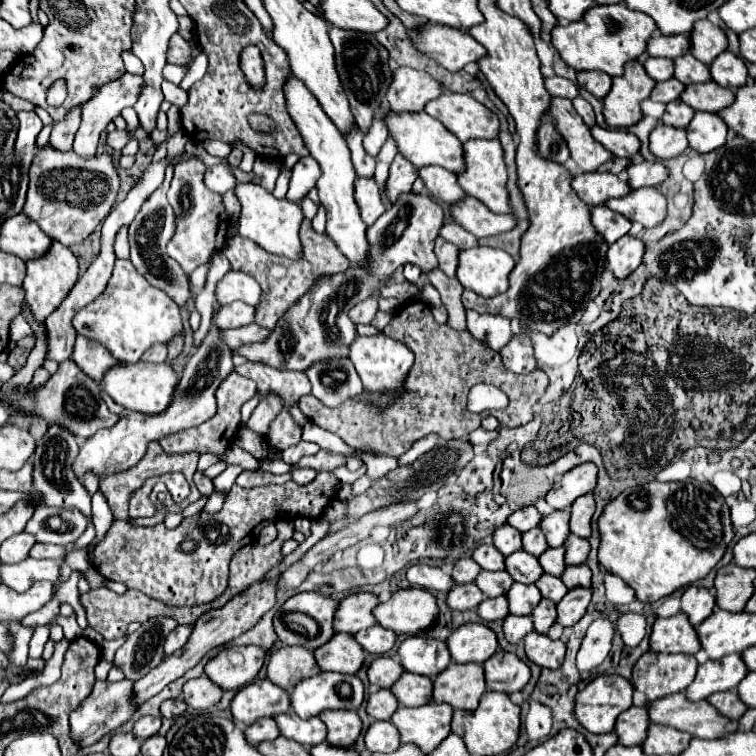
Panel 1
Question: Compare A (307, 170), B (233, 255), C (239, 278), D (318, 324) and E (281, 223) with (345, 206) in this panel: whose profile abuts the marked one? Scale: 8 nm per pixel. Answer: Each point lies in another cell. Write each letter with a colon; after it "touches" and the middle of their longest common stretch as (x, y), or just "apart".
A: touches (319, 167)
B: touches (338, 249)
C: apart
D: touches (369, 252)
E: apart

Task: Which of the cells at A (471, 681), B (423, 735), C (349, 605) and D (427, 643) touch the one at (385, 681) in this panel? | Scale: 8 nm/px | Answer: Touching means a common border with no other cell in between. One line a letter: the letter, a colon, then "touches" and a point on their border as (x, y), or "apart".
A: apart
B: apart
C: apart
D: touches (401, 663)

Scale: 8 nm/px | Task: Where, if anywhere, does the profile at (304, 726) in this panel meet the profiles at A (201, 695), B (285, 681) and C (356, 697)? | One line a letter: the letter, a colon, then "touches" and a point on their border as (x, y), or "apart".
A: apart
B: apart
C: touches (303, 718)

